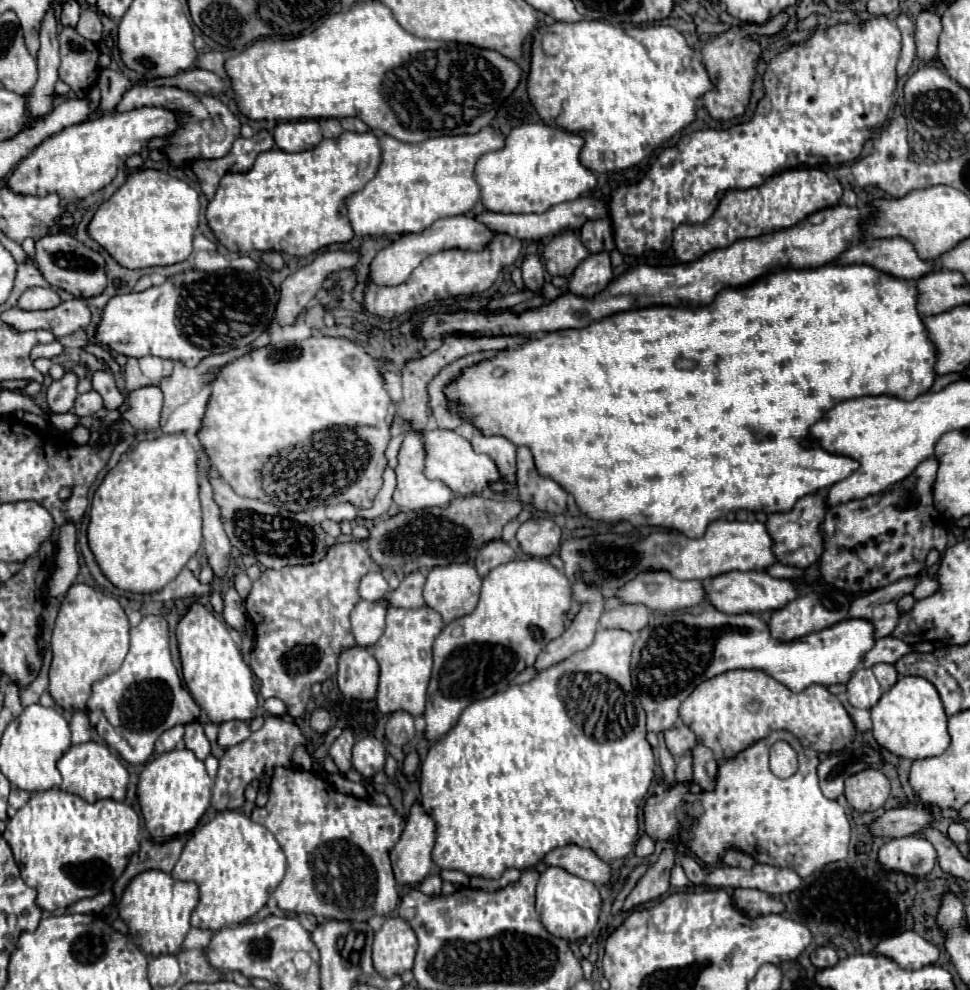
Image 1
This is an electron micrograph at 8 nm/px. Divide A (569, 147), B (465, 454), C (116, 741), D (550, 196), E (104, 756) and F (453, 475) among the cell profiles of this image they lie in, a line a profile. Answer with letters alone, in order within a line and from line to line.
A D
B F
C
E

